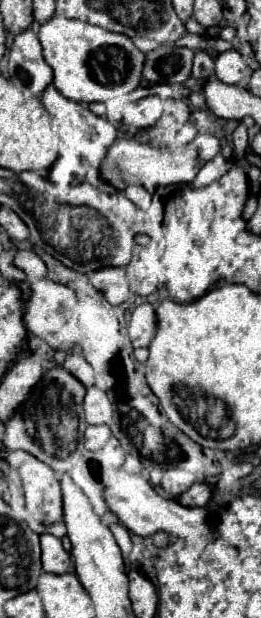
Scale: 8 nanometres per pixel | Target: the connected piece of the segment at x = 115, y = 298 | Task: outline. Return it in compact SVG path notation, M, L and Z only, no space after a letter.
M102 268L92 272L90 284L100 290L112 306L124 304L132 294L128 288L128 278L124 276L124 268Z

